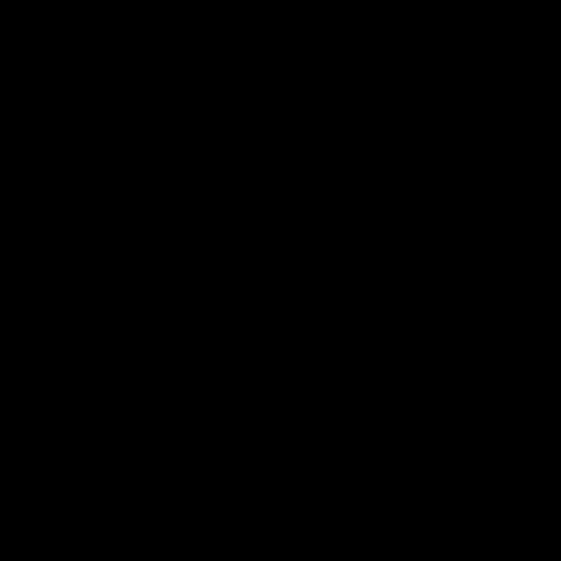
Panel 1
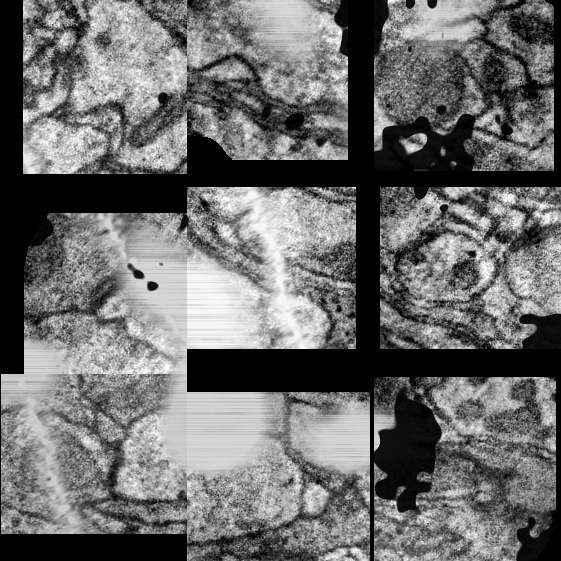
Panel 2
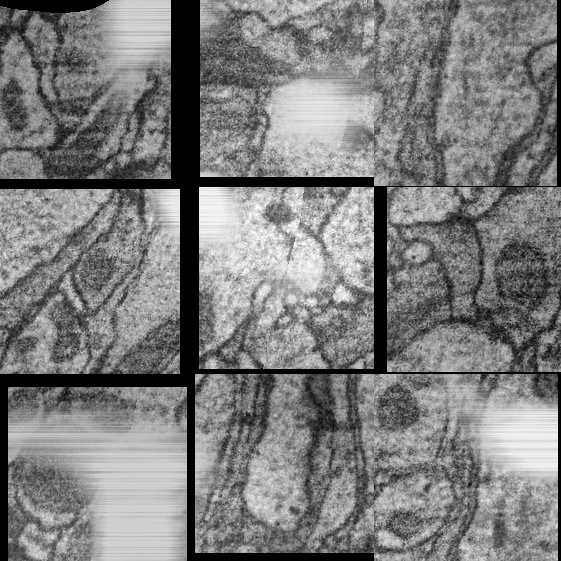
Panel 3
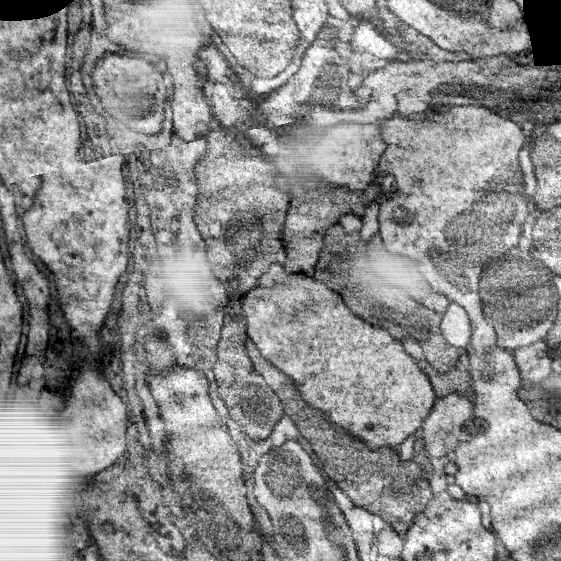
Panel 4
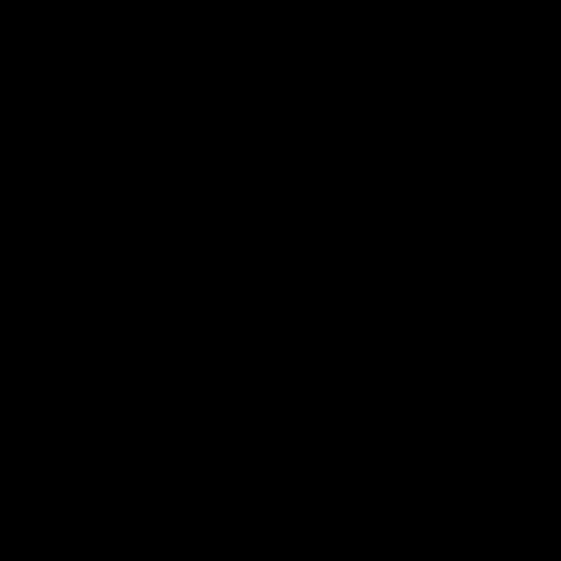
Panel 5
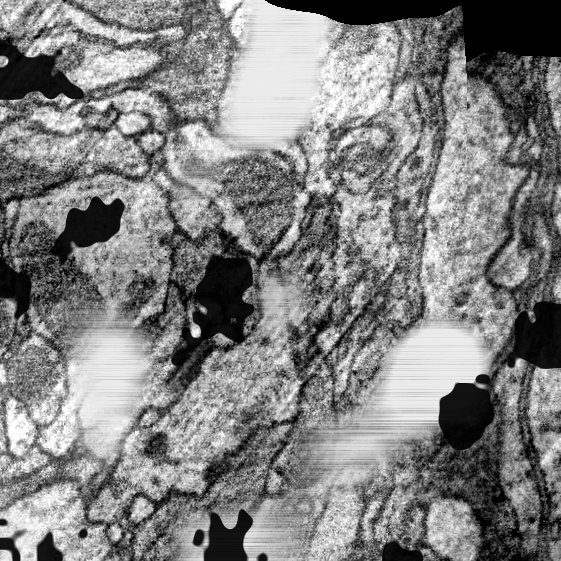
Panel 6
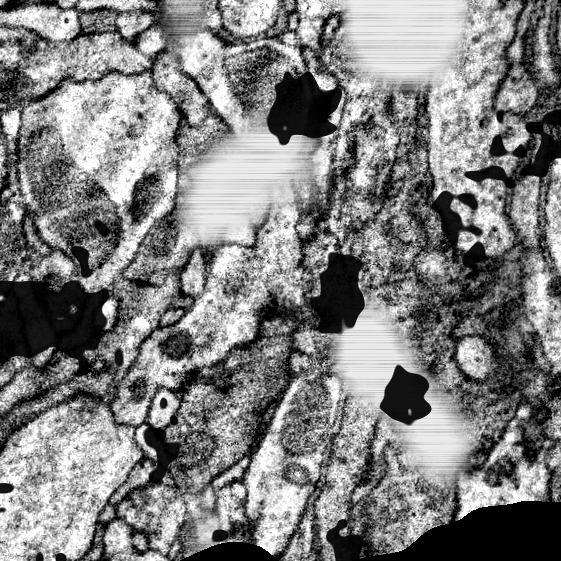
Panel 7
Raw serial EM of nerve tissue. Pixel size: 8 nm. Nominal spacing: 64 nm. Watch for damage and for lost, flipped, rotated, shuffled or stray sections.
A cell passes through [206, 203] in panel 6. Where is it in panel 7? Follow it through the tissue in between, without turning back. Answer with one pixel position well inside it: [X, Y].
[194, 106]

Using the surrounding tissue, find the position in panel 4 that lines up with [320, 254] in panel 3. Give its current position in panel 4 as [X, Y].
[427, 420]

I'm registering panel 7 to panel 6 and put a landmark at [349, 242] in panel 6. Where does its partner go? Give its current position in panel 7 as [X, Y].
[357, 128]

